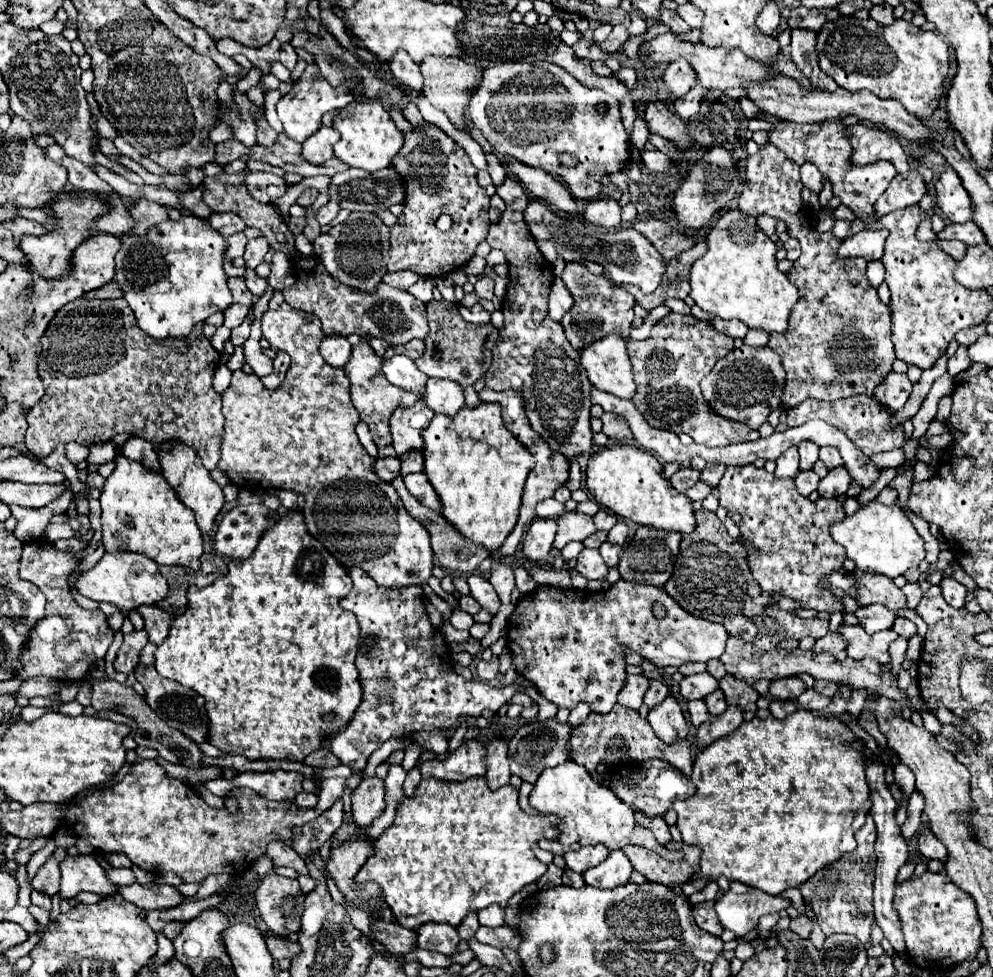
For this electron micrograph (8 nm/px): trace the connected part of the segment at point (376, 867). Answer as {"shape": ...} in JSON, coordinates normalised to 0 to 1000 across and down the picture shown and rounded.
{"shape":[[[475,795],[475,797],[463,799],[463,801],[447,801],[445,797],[425,797],[423,803],[419,806],[417,816],[409,816],[409,818],[403,820],[403,824],[401,824],[401,828],[399,828],[397,842],[379,859],[379,863],[377,863],[377,865],[379,865],[379,871],[377,871],[377,875],[371,877],[371,881],[367,883],[367,887],[361,892],[359,904],[367,904],[367,902],[377,902],[377,904],[381,904],[381,906],[385,908],[387,922],[393,926],[393,930],[395,930],[399,943],[401,943],[405,949],[421,951],[425,945],[431,945],[431,943],[453,945],[453,947],[461,949],[463,943],[467,941],[467,937],[469,937],[471,932],[483,932],[483,930],[487,930],[487,928],[491,928],[491,926],[495,926],[495,924],[510,926],[510,922],[512,922],[518,914],[522,914],[528,906],[542,902],[542,900],[550,894],[552,885],[546,883],[546,881],[542,881],[542,877],[538,875],[536,867],[538,867],[544,859],[560,857],[560,853],[562,853],[562,851],[560,851],[560,844],[552,842],[550,836],[546,836],[546,834],[536,836],[536,834],[532,834],[532,832],[526,830],[526,826],[522,824],[522,808],[516,806],[514,801],[508,803],[508,806],[504,806],[504,808],[499,808],[499,810],[495,810],[495,808],[491,806],[491,801],[489,801],[487,795]]]}

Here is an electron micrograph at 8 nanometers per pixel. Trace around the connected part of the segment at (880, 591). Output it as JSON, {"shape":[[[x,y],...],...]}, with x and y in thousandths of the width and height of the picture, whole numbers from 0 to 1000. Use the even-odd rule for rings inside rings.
{"shape":[[[860,582],[860,591],[864,595],[864,617],[876,619],[876,617],[888,617],[900,627],[906,623],[914,623],[912,609],[908,603],[904,603],[896,591],[884,589],[884,586],[868,586]]]}

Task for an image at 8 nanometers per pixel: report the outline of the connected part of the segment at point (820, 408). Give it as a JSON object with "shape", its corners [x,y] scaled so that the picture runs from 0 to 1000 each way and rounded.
{"shape":[[[860,404],[860,406],[852,406],[852,408],[844,408],[844,410],[824,410],[824,408],[812,408],[810,412],[798,417],[794,421],[794,437],[804,437],[808,433],[812,433],[814,429],[828,429],[832,433],[838,433],[840,437],[846,437],[846,441],[850,441],[854,445],[854,449],[866,460],[870,462],[870,466],[882,466],[882,464],[890,464],[902,458],[910,458],[912,453],[912,445],[910,445],[910,437],[896,435],[896,427],[898,421],[894,421],[894,417],[890,417],[888,412],[882,412],[880,406],[876,404]]]}

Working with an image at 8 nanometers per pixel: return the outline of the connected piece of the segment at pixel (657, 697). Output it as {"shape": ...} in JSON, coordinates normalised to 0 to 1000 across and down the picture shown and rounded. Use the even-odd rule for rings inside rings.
{"shape":[[[655,695],[655,703],[653,703],[651,711],[649,711],[649,720],[657,726],[657,724],[663,722],[671,711],[673,711],[673,703],[669,701],[669,697],[665,697],[665,695]]]}

